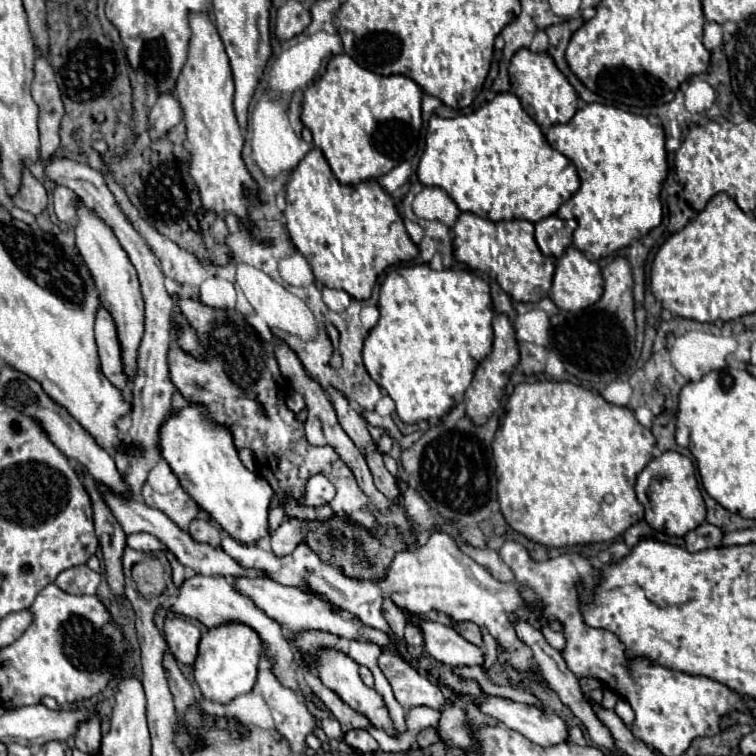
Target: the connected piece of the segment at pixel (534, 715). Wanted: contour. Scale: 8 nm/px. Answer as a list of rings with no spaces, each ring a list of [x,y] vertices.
[[[490,695],[484,697],[480,709],[486,715],[492,715],[500,723],[504,723],[508,729],[522,733],[524,737],[528,737],[530,741],[542,747],[560,745],[570,737],[570,729],[566,721],[562,721],[554,711],[548,709],[540,711],[524,703],[514,703],[510,699],[490,697]]]

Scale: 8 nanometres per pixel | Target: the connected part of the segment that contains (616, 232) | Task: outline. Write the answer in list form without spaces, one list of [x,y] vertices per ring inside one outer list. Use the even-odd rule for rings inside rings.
[[[590,103],[564,125],[552,125],[546,133],[548,143],[572,159],[580,175],[580,189],[572,195],[570,201],[562,203],[560,209],[572,209],[572,215],[578,223],[574,231],[574,245],[578,251],[590,259],[602,259],[618,249],[628,247],[634,239],[642,239],[648,231],[660,225],[662,221],[662,203],[660,189],[666,179],[666,149],[664,149],[664,129],[652,125],[646,117],[622,111],[614,105]]]

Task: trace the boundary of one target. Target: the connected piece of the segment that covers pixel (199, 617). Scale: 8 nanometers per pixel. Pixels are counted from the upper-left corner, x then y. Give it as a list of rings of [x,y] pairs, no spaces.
[[[194,575],[192,579],[186,579],[178,587],[178,597],[176,597],[176,601],[172,603],[170,609],[176,615],[184,615],[184,617],[190,617],[190,619],[200,621],[206,627],[216,627],[216,625],[226,623],[226,621],[240,621],[240,623],[250,625],[252,629],[258,631],[260,639],[264,643],[268,643],[270,649],[274,651],[274,655],[276,655],[274,657],[274,673],[278,675],[278,679],[286,687],[298,689],[298,681],[296,681],[296,675],[294,675],[294,669],[292,669],[294,655],[292,655],[290,643],[282,637],[282,627],[276,621],[272,621],[270,617],[266,617],[266,613],[260,611],[248,597],[236,593],[232,589],[232,585],[224,577],[202,577],[202,575]]]

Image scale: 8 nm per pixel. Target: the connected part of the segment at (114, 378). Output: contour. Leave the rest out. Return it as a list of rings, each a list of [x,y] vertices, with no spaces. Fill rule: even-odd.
[[[100,307],[98,315],[96,315],[96,343],[98,343],[102,373],[118,389],[122,389],[122,391],[128,389],[130,377],[124,373],[122,345],[118,341],[118,329],[114,325],[110,311],[106,311],[104,307]]]

